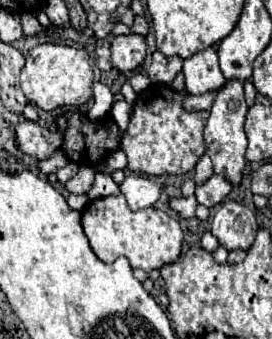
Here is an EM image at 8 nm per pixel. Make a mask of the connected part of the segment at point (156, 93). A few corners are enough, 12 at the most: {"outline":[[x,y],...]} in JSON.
{"outline":[[151,84],[123,136],[127,168],[185,174],[205,152],[209,112]]}

